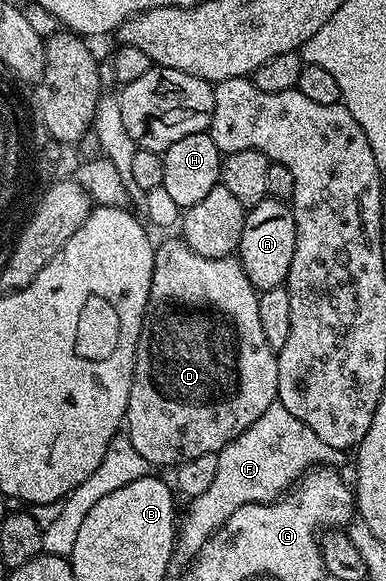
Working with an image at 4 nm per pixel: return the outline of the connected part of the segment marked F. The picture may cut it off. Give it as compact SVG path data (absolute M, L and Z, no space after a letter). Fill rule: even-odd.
M279 402L272 404L254 426L247 428L234 442L216 453L218 458L218 475L214 483L206 489L206 494L191 497L188 517L183 517L182 528L190 535L199 532L211 534L238 510L247 504L268 504L280 499L288 489L310 468L317 467L321 462L328 466L339 465L341 449L326 446L306 422L294 418L286 406Z

